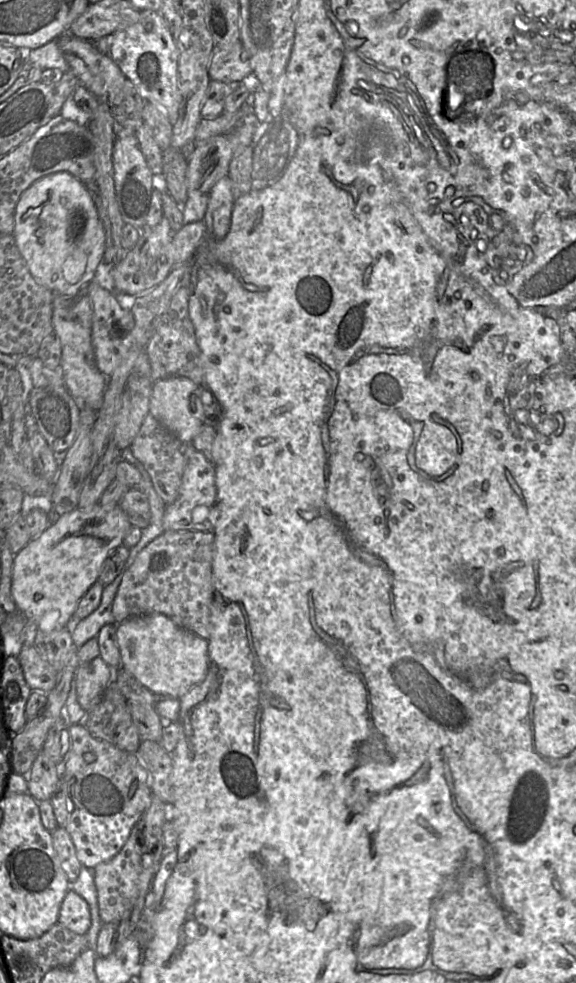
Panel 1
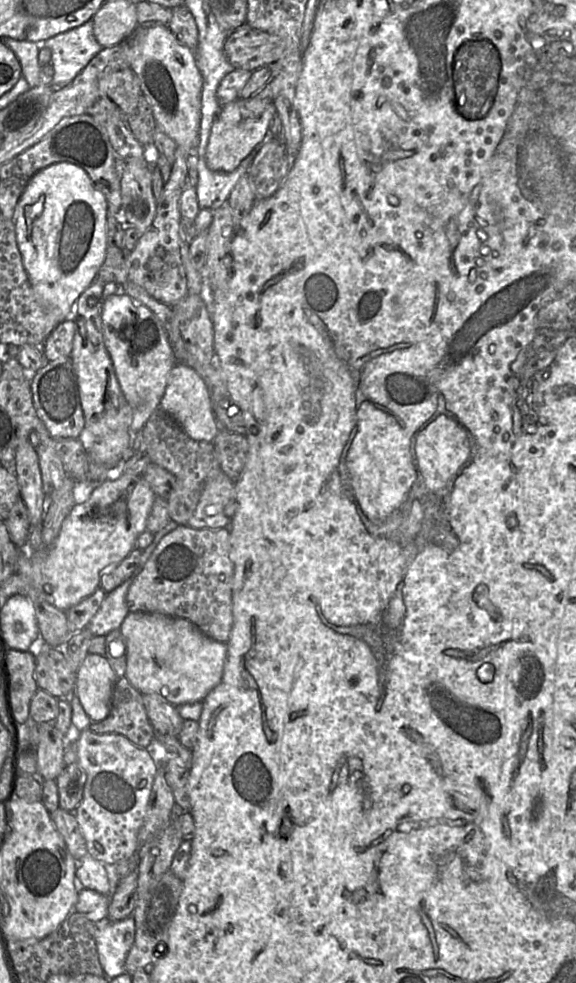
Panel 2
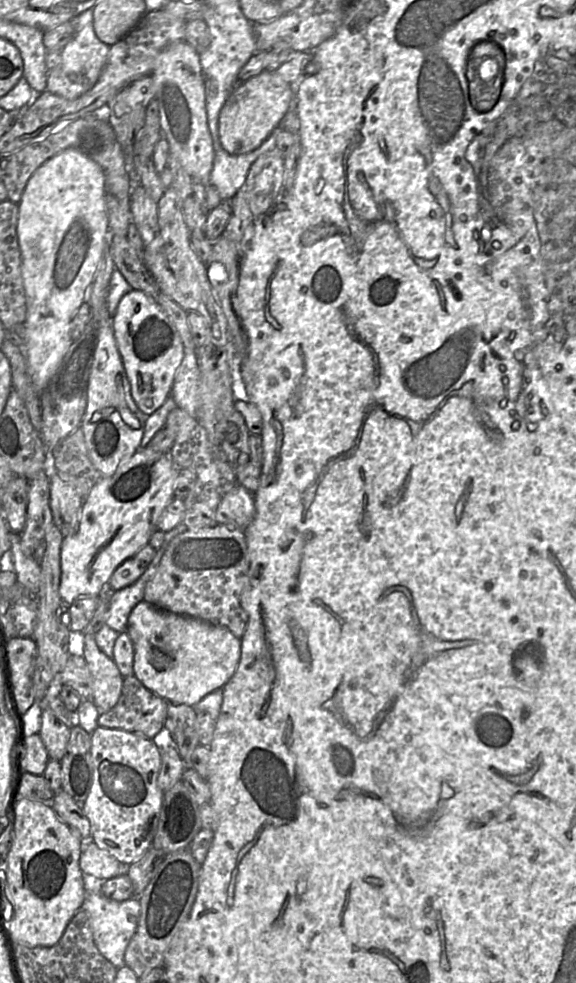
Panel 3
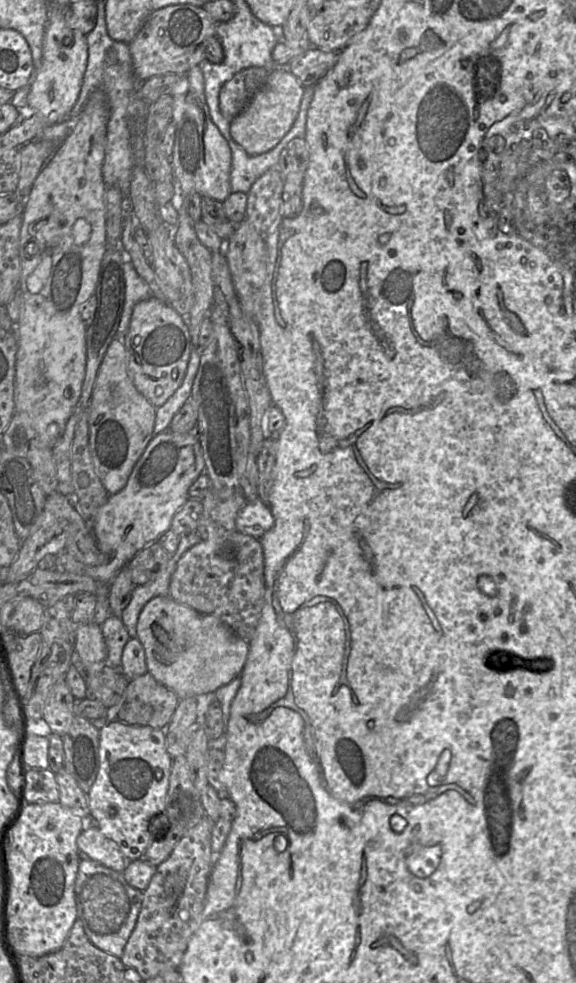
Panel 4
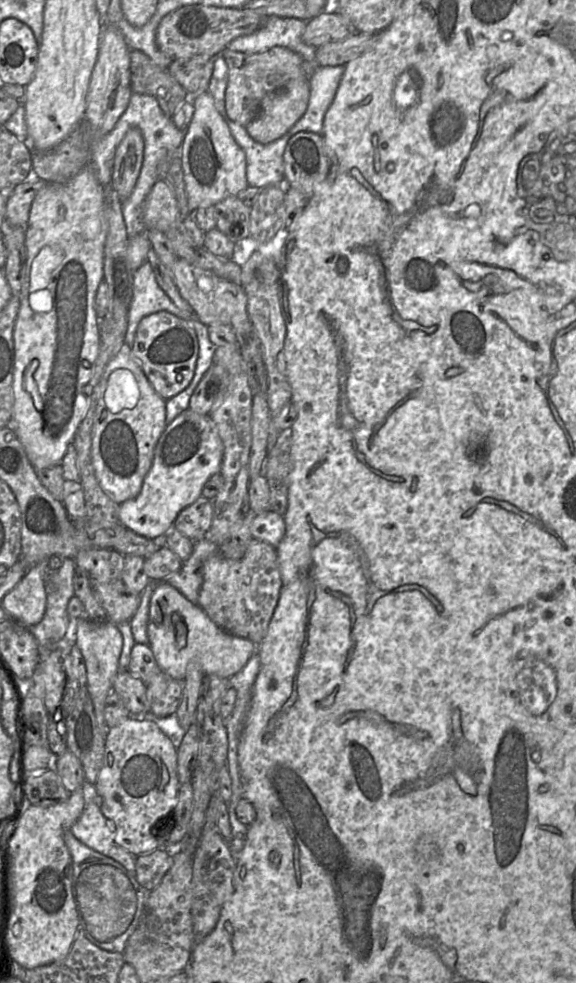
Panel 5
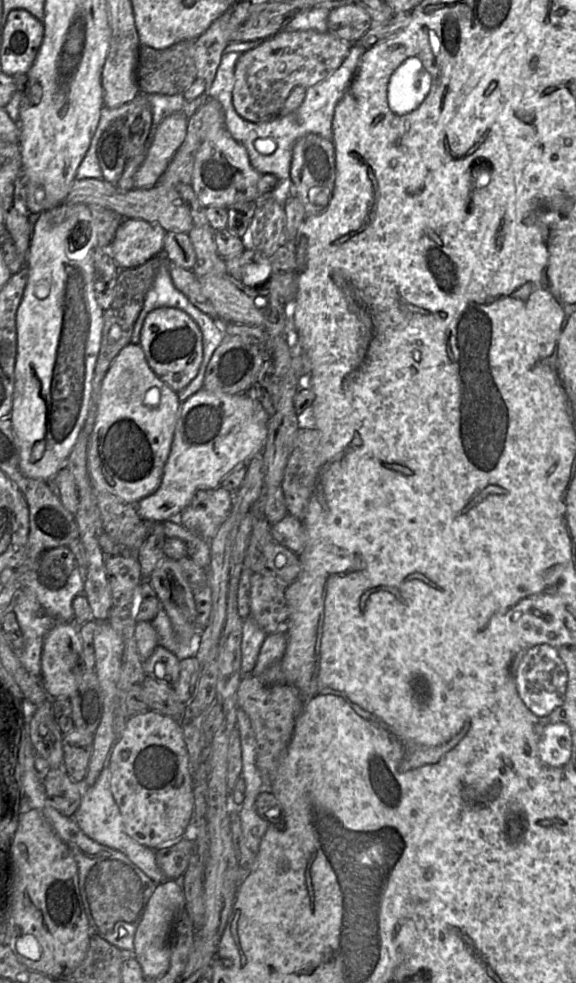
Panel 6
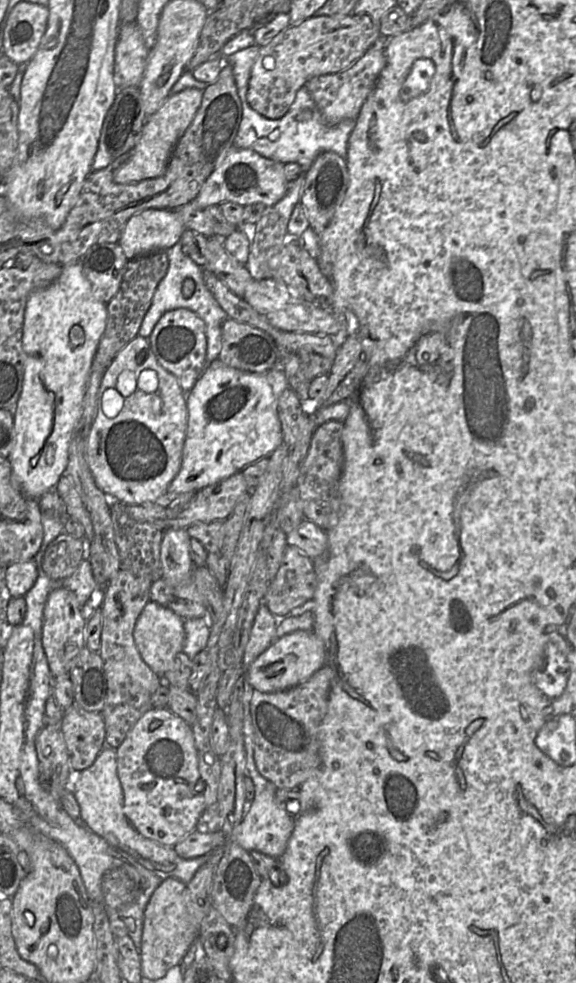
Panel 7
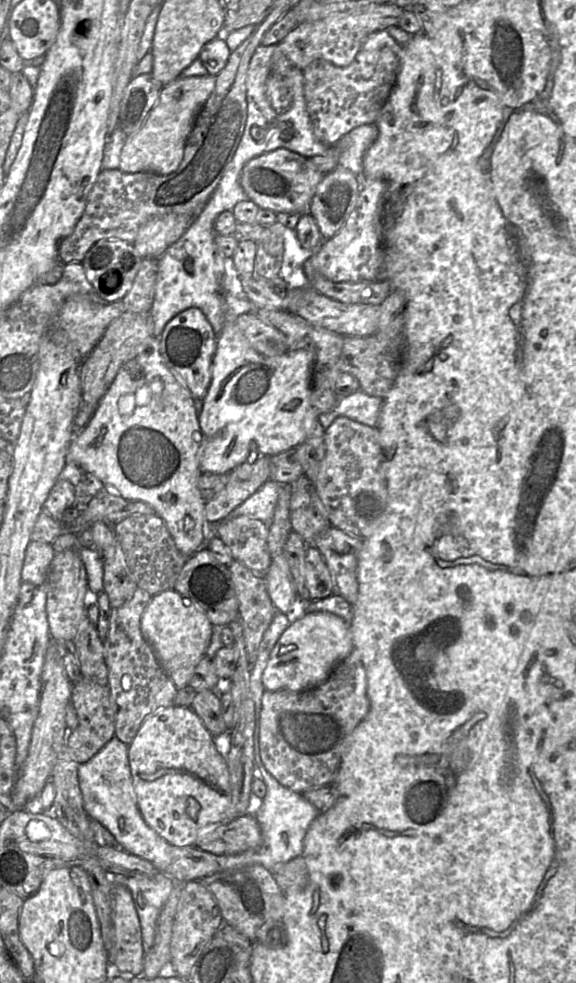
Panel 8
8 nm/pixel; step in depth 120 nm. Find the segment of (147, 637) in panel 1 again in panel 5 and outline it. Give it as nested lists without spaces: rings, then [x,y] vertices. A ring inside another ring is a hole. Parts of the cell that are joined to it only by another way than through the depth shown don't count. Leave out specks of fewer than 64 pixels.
[[[158,582],[151,597],[147,634],[149,646],[161,671],[178,680],[185,679],[191,662],[197,662],[205,675],[230,678],[242,670],[257,646],[251,640],[219,627],[200,605],[191,602],[166,582]]]

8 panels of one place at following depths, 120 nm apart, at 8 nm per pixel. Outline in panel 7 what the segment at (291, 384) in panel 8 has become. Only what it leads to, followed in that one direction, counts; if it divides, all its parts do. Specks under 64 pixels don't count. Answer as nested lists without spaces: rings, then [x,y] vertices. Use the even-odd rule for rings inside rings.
[[[218,358],[215,359],[206,368],[194,388],[186,394],[187,434],[181,468],[169,485],[166,494],[155,504],[168,507],[179,495],[190,491],[200,491],[209,485],[220,482],[260,459],[269,457],[272,452],[284,444],[278,417],[278,400],[288,388],[288,378],[281,366],[280,369],[271,369],[256,374],[230,367]]]

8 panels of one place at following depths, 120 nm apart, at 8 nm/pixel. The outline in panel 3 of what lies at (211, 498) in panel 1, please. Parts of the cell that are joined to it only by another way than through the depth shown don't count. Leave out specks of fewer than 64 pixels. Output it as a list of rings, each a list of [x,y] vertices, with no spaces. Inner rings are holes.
[[[241,485],[233,487],[222,499],[216,512],[218,525],[244,530],[256,513],[254,495]]]

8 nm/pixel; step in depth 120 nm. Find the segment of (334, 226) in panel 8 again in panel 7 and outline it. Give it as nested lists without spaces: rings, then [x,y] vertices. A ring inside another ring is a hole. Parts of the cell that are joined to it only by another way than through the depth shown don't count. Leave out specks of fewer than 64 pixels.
[[[334,152],[321,153],[304,171],[304,185],[299,203],[304,209],[310,228],[316,234],[321,234],[332,220],[345,197],[348,185],[349,173],[346,159]]]

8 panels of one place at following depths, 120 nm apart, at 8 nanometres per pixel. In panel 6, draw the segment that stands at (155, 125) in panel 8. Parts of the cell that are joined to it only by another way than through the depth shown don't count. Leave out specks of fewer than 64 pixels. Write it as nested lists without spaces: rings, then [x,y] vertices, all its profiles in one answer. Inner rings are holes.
[[[173,113],[164,118],[155,132],[153,141],[147,152],[146,158],[134,175],[135,188],[151,188],[167,169],[176,151],[183,143],[187,133],[188,118],[182,113]]]

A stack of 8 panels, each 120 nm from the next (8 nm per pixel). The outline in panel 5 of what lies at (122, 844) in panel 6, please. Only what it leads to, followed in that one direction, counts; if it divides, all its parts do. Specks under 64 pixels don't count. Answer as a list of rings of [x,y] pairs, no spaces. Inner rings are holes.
[[[96,793],[88,799],[71,831],[87,847],[112,858],[134,873],[137,856],[115,842],[115,824],[102,814],[101,803],[102,799]]]

